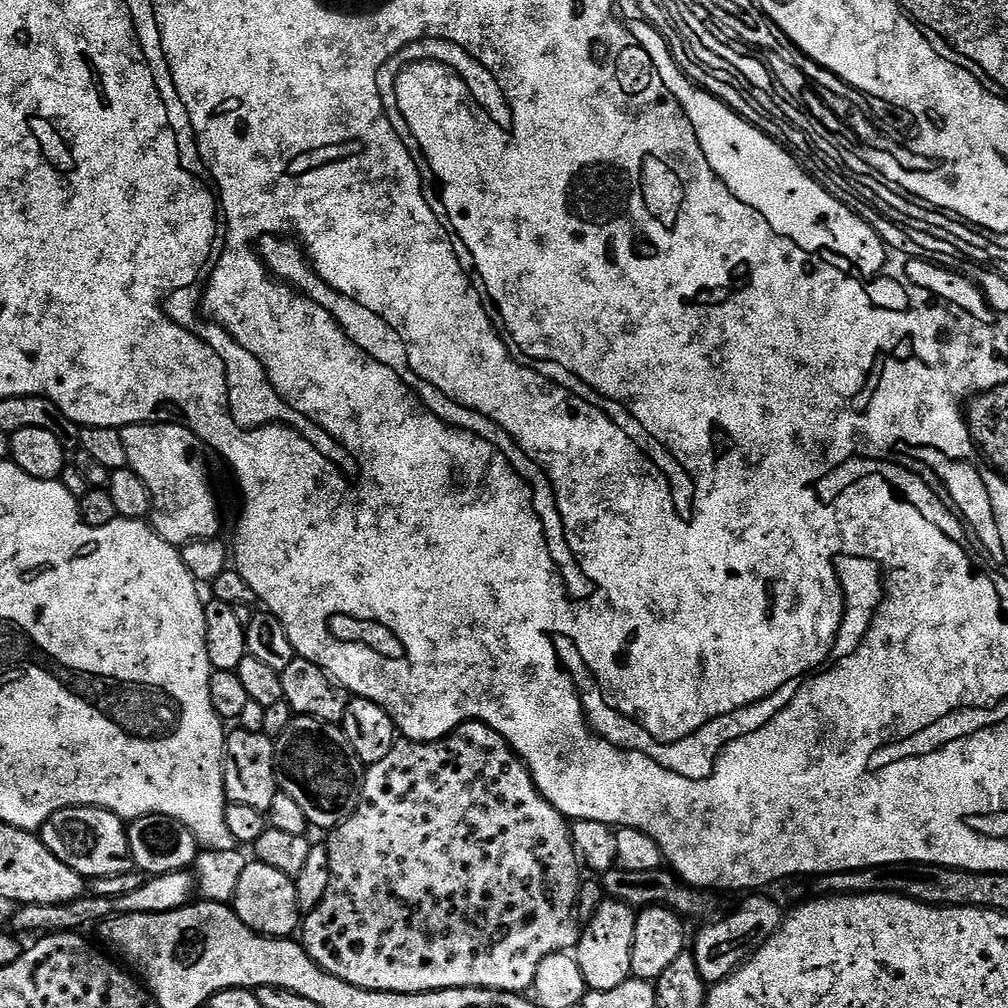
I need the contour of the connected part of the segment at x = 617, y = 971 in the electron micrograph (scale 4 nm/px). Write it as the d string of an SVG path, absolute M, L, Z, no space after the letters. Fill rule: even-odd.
M611 898L605 899L604 903L599 904L596 911L587 917L574 955L589 989L614 990L614 986L622 986L622 982L626 982L632 976L636 917L637 913L631 905Z

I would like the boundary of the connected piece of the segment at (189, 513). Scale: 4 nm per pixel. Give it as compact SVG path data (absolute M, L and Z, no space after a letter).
M157 422L154 424L131 424L129 428L119 429L122 444L125 446L127 467L146 482L146 490L152 495L150 523L152 529L167 544L183 546L199 540L215 540L220 533L220 508L216 505L216 492L212 489L212 476L204 461L202 445L195 434L180 422Z

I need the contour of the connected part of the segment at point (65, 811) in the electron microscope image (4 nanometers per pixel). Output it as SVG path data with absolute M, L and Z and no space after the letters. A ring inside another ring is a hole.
M63 808L40 827L38 835L50 854L54 854L58 862L66 862L81 878L117 876L133 871L125 821L112 812L101 808Z

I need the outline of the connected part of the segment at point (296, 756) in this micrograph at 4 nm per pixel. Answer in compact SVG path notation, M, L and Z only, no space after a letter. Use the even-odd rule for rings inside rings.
M301 716L293 719L292 724L275 737L274 743L276 787L294 798L313 829L334 829L354 814L360 801L362 765L350 742L346 742L343 727Z

